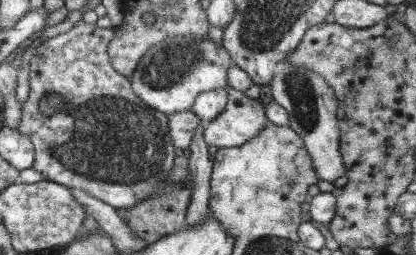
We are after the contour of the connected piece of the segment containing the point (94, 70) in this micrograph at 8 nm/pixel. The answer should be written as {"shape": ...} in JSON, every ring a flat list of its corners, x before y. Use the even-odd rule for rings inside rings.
{"shape":[[83,20,72,27,69,31,59,34,37,46,35,55,30,59,30,77,29,77,29,97,22,104,21,123,16,128,19,133,29,137,34,151,35,159,32,165,33,169,42,173,47,180,60,183,65,187,74,187,89,192,95,199,110,204,113,208,133,208,141,199,146,199,152,195,152,191,170,174,174,164,175,150,170,139,170,131,168,126,168,117,163,113,157,113,149,108,141,99,138,99,131,89,131,81,129,78,119,75,112,67,112,63,108,54,110,41,114,38,115,28,102,28,96,24,87,24]]}

